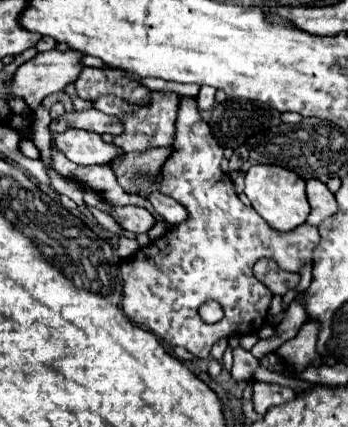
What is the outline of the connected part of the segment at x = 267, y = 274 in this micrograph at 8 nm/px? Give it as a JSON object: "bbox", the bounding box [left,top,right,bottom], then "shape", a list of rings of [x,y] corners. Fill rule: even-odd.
{"bbox":[255,259,299,295],"shape":[[[261,259],[255,265],[255,277],[275,295],[285,295],[299,285],[299,273],[285,273],[271,259]]]}

